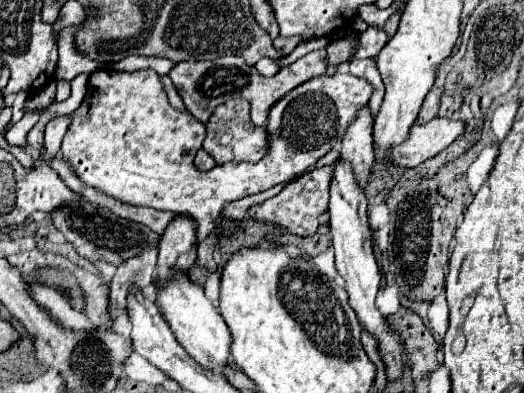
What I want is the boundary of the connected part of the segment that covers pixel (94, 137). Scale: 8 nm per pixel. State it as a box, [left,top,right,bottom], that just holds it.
[61,69,373,241]

